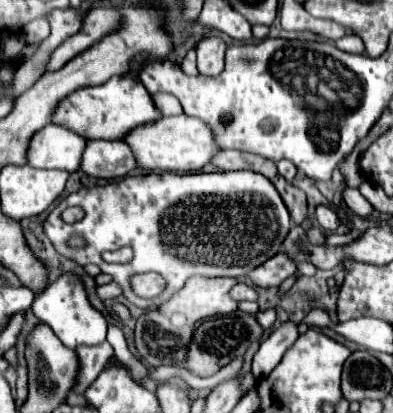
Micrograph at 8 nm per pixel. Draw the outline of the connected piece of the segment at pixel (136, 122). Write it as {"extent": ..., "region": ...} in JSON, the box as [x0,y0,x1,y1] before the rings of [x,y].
{"extent":[52,74,162,140],"region":[[[124,74],[114,76],[102,86],[88,86],[80,88],[66,98],[60,100],[52,114],[52,122],[58,126],[64,126],[68,130],[74,130],[86,140],[122,140],[124,134],[128,134],[132,128],[148,122],[160,120],[162,114],[156,110],[150,94],[144,90],[142,82],[136,76]]]}

